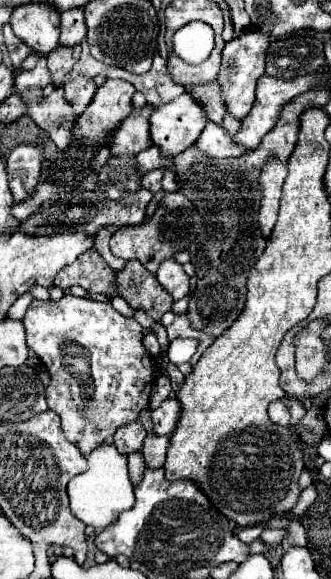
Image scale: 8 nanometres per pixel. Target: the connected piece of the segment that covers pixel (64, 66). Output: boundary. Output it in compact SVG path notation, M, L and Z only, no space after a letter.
M57 46L53 52L45 56L55 86L59 86L61 78L73 68L73 64L79 60L79 54L81 54L81 46Z

